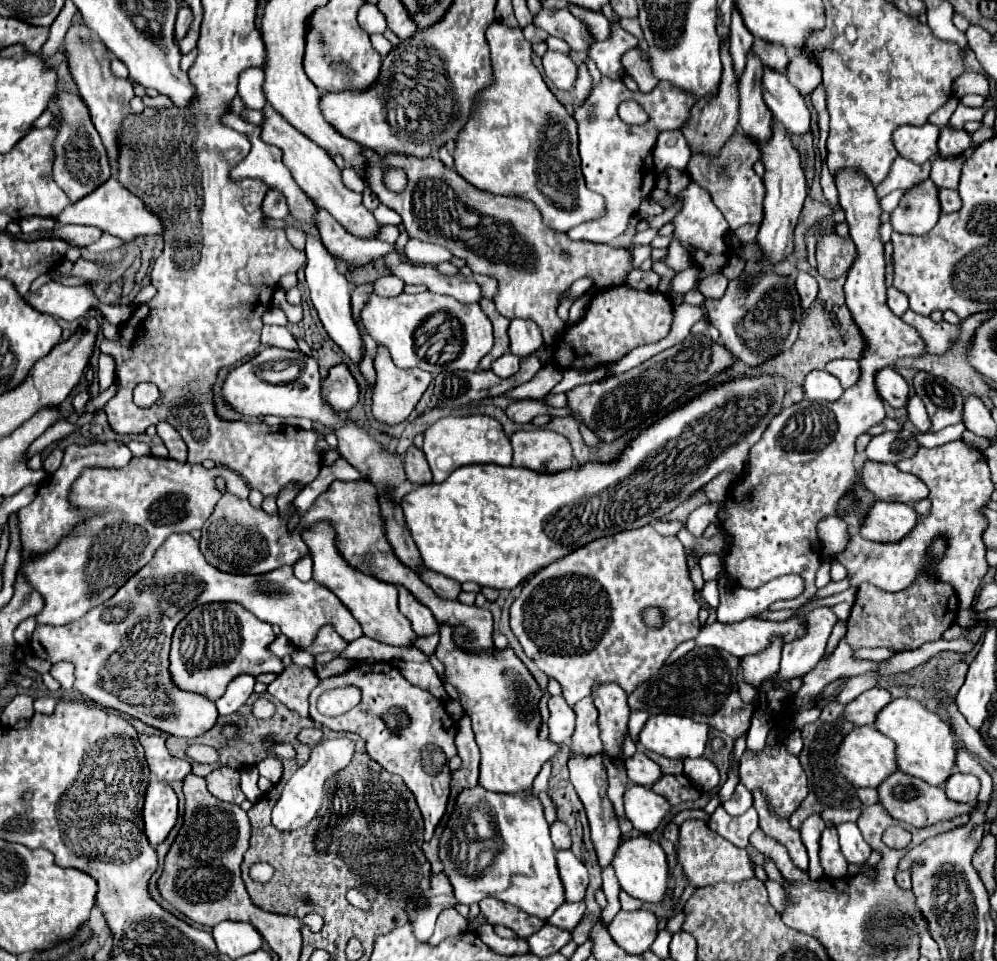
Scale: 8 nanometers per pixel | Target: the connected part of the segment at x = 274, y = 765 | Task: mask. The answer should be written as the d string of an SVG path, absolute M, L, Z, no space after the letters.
M270 756L270 758L266 758L266 760L262 760L262 762L258 764L258 770L260 770L260 776L270 778L270 780L272 780L272 784L278 784L278 782L280 782L280 778L282 778L284 766L282 766L280 758Z

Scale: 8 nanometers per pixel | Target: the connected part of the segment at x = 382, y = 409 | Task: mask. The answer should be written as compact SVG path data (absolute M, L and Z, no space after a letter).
M378 344L378 354L374 358L374 368L376 368L376 376L378 376L376 386L374 386L374 396L372 396L374 418L378 418L380 422L386 422L386 424L398 424L398 422L406 420L410 416L410 412L414 410L414 406L418 404L424 390L428 388L428 384L432 382L430 372L424 372L420 368L414 368L414 370L398 368L392 362L390 352L386 348L382 348L380 344Z

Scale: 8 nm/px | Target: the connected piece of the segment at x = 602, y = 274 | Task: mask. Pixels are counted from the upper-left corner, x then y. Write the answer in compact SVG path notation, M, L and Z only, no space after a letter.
M366 150L366 156L370 160L366 170L368 188L372 188L384 206L402 216L408 236L422 242L440 244L448 248L452 256L466 260L472 272L496 278L496 310L510 320L526 318L536 322L548 346L554 346L566 328L556 310L560 296L578 278L592 276L596 288L604 290L624 284L626 276L634 270L630 250L570 240L564 232L546 228L534 202L478 190L434 156L428 160L400 154L388 156L390 168L402 168L406 172L408 184L402 192L390 192L386 188L382 158L372 150Z

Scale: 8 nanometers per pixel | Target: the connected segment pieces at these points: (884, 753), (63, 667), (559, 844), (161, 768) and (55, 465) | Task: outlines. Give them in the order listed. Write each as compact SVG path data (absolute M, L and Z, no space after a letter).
M874 726L854 728L838 748L836 766L850 784L878 788L878 784L882 784L882 780L886 780L890 774L894 774L898 770L896 758L894 758L894 740L890 740L888 736L878 732Z
M58 662L58 664L54 664L50 674L60 682L62 690L70 692L74 688L74 664L72 662Z
M562 822L552 824L552 826L550 826L550 834L552 834L552 842L554 842L556 850L566 850L566 848L570 848L572 838L570 838L570 828L566 828L566 824L562 824Z
M166 734L160 736L148 736L142 740L142 746L146 750L146 762L150 772L156 774L160 782L174 782L174 780L184 780L190 772L192 766L188 760L178 760L174 758L168 748L166 748Z
M54 448L54 450L44 458L44 470L46 470L48 474L56 472L56 470L60 468L60 464L62 464L62 458L64 458L64 452L62 452L60 448Z

